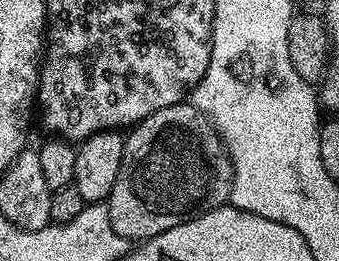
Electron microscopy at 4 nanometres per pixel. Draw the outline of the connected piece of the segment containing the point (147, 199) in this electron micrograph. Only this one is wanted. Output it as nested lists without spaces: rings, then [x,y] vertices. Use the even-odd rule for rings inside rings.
[[[186,100],[147,116],[124,135],[123,164],[119,164],[119,176],[115,176],[115,188],[111,188],[107,205],[111,228],[115,228],[126,243],[140,244],[146,238],[159,236],[159,232],[167,232],[167,228],[175,228],[175,224],[198,218],[200,214],[229,202],[233,187],[233,165],[229,163],[229,154],[224,148],[218,149],[216,174],[205,159],[205,134],[201,130],[212,131],[211,120],[196,110],[192,101]]]

